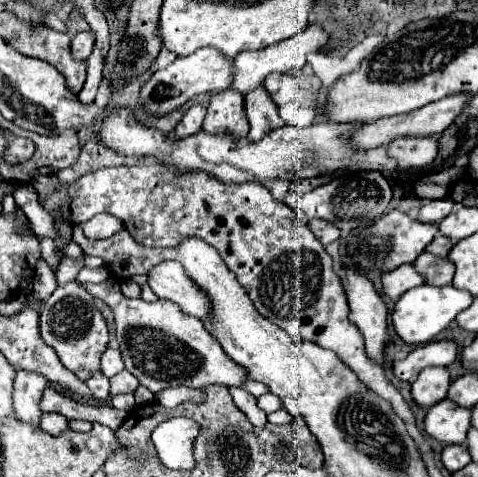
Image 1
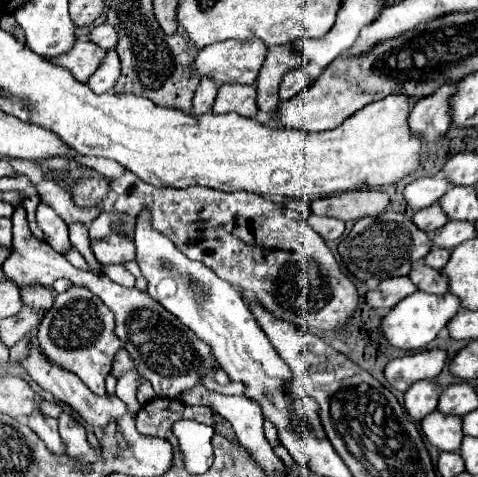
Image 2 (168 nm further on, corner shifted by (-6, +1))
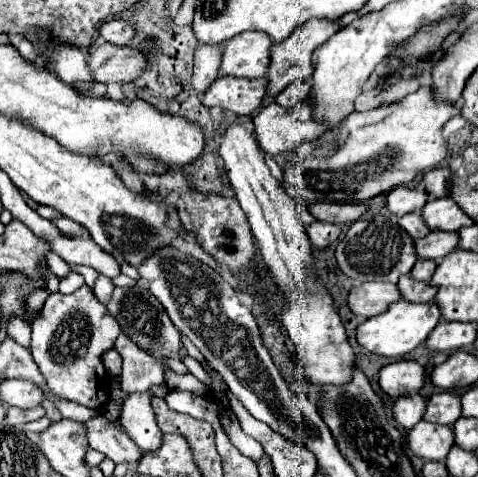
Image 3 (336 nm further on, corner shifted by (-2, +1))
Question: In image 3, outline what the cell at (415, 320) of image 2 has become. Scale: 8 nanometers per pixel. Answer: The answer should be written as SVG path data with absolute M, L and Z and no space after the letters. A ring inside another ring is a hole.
M400 299L400 301L392 303L390 309L386 309L384 313L370 317L362 325L358 325L356 341L370 353L384 355L384 357L402 357L402 355L410 353L412 349L416 349L418 345L422 345L426 341L426 337L430 335L430 331L438 325L438 321L440 321L440 309L436 307L434 301L412 305L404 299Z

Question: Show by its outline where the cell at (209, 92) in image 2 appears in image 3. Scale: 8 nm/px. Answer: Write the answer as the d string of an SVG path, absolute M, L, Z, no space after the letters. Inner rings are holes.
M200 45L196 49L192 85L200 95L220 75L220 63L222 63L222 47L220 45Z

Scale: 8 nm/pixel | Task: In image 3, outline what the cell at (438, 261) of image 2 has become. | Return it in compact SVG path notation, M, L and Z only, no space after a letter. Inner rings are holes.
M418 259L416 265L412 267L410 275L412 275L412 279L416 279L416 281L430 281L430 277L434 275L434 269L436 269L436 263L434 263L434 261Z

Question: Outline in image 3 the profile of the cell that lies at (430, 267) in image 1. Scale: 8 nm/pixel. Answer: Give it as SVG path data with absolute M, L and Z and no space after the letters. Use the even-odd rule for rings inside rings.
M410 275L400 277L398 291L402 299L412 301L412 303L428 303L436 295L436 287L430 287L428 283L422 283L422 281L412 281Z

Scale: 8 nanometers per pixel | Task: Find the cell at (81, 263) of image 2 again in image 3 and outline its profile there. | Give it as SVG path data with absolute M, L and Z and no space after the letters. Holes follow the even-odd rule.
M100 275L100 277L98 277L98 285L94 285L94 295L96 295L96 299L98 299L102 305L106 305L106 301L108 301L110 295L112 295L112 291L114 291L112 281L110 281L108 277Z

